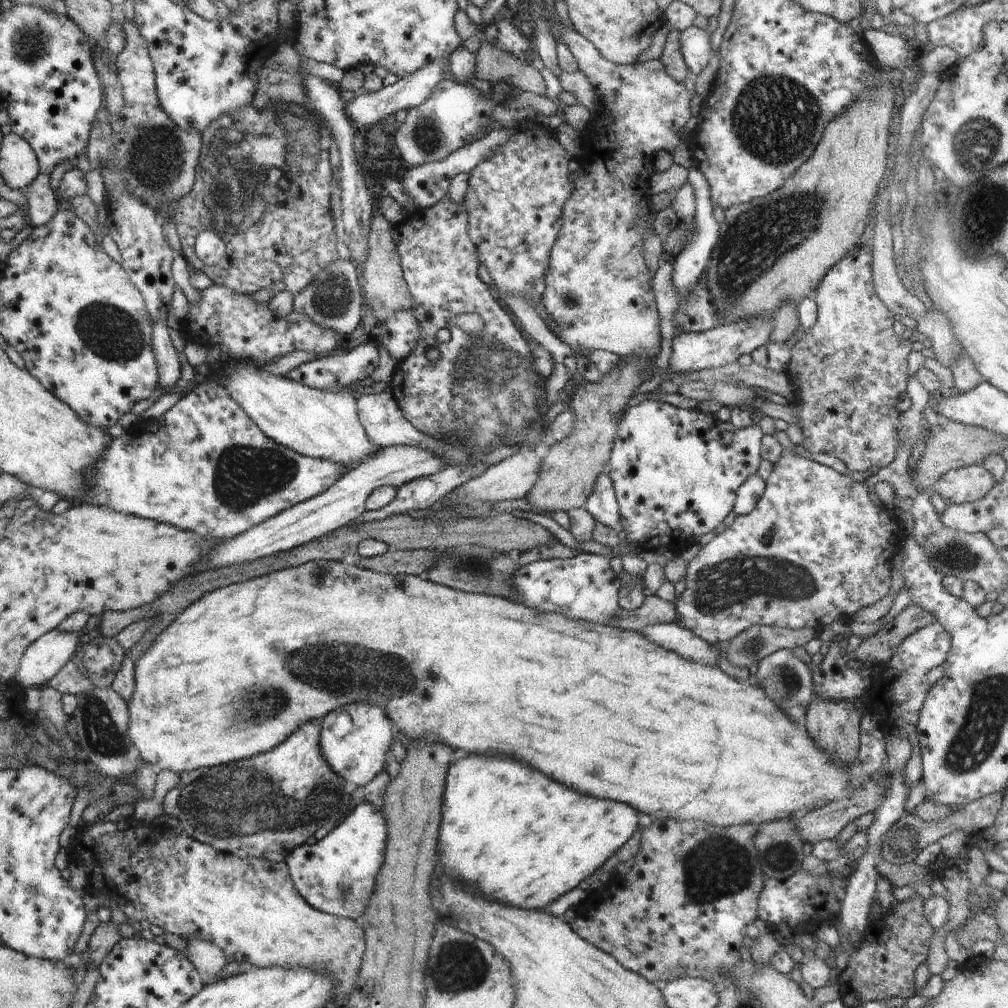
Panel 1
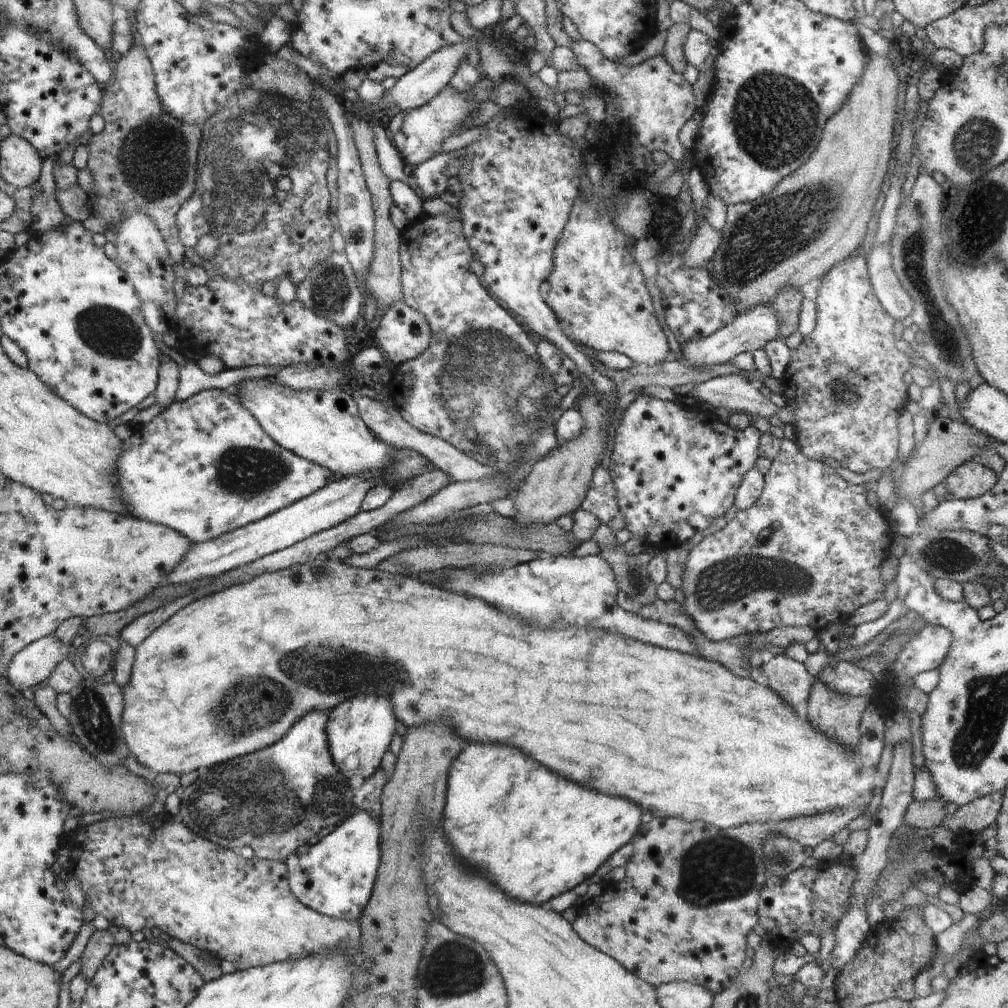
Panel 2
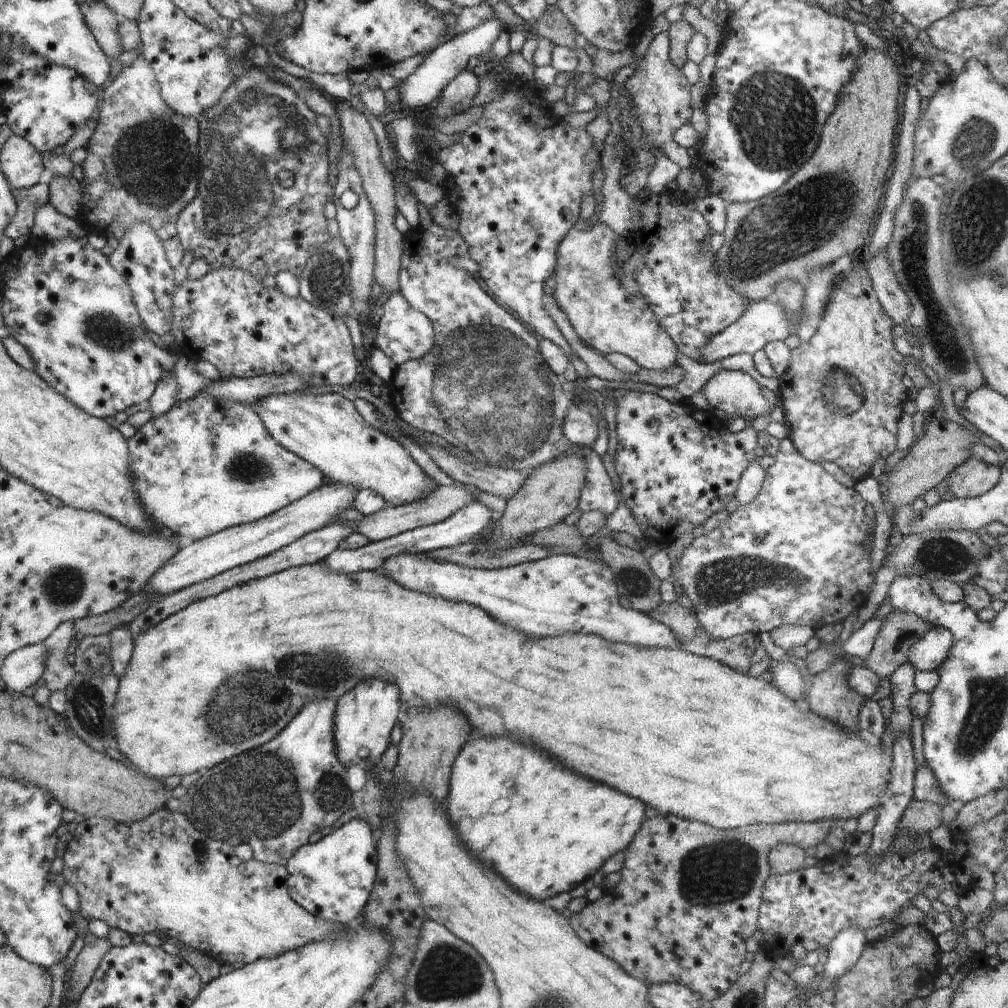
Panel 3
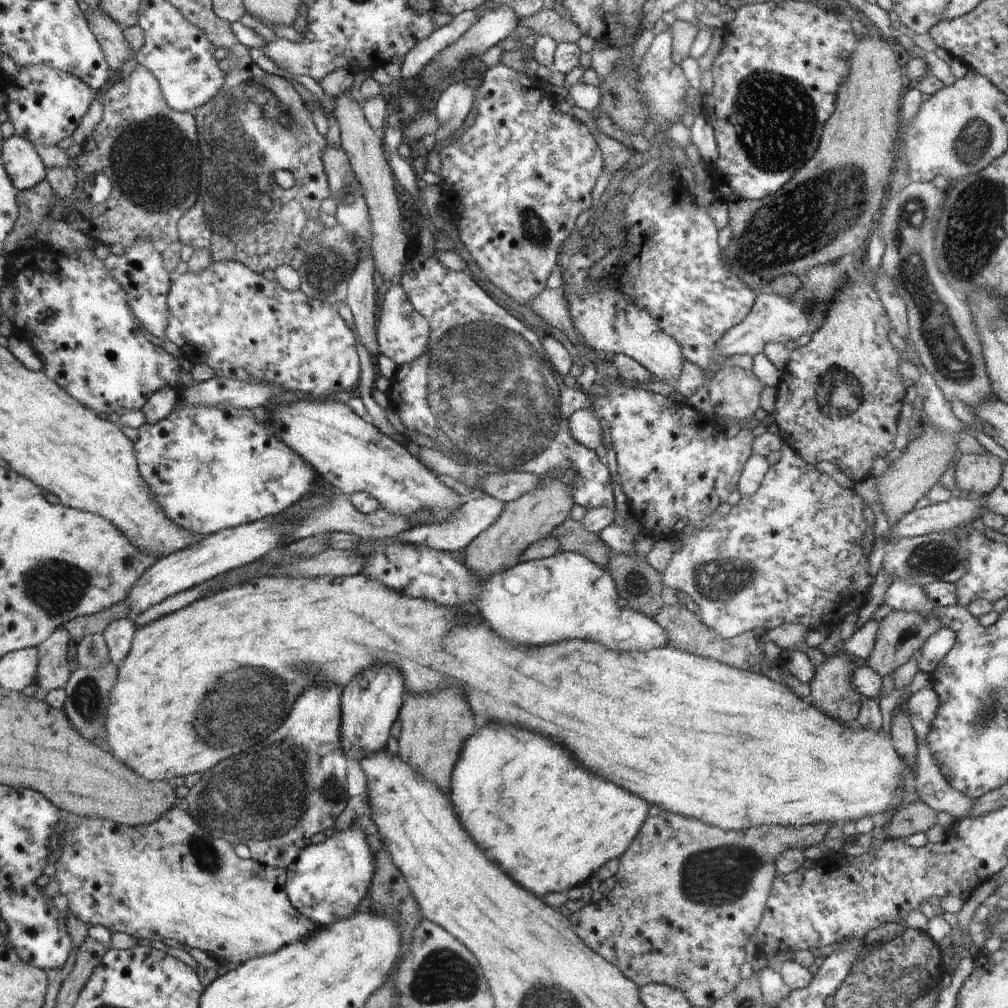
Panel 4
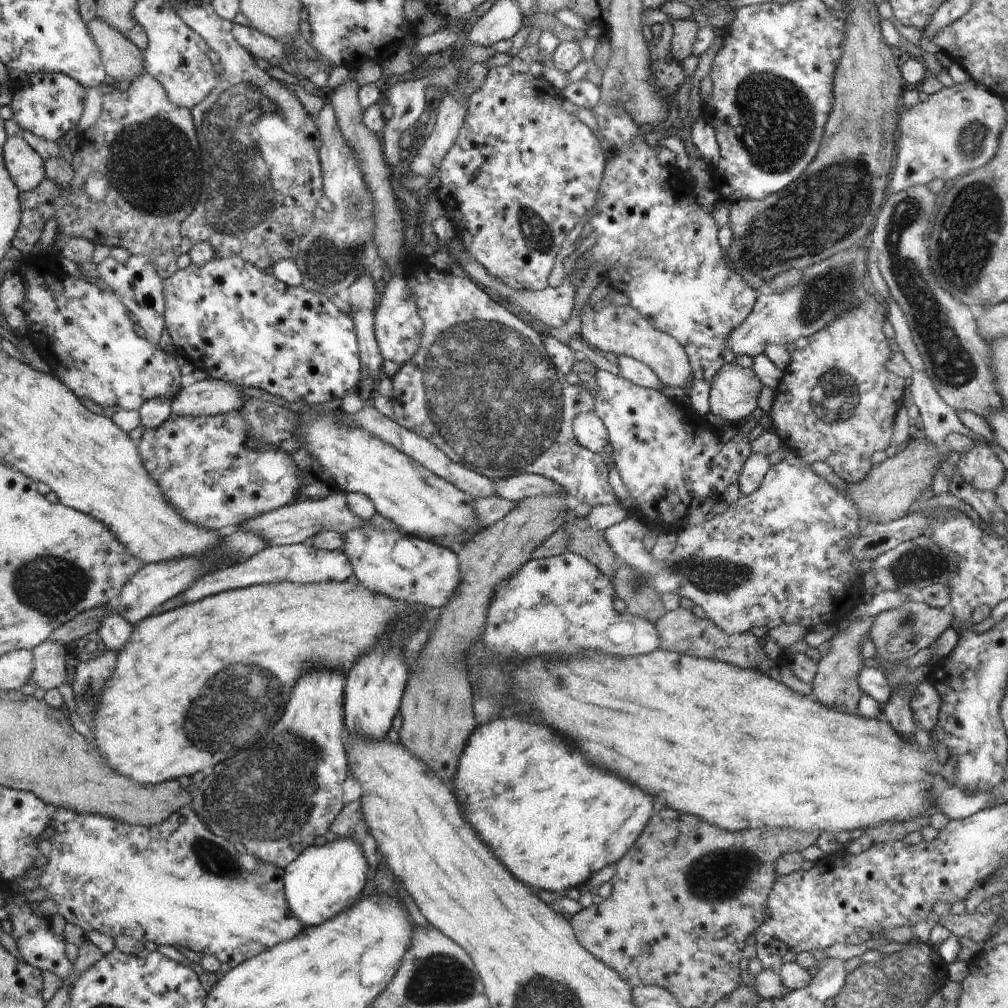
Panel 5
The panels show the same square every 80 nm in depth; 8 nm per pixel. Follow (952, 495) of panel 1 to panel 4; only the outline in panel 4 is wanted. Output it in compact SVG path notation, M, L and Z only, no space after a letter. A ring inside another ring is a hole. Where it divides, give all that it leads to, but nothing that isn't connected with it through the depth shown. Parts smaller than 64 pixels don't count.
M986 452L979 456L978 454L962 454L958 464L956 464L956 486L962 492L970 492L970 494L980 494L984 497L996 489L1002 480L1003 463L998 457Z

